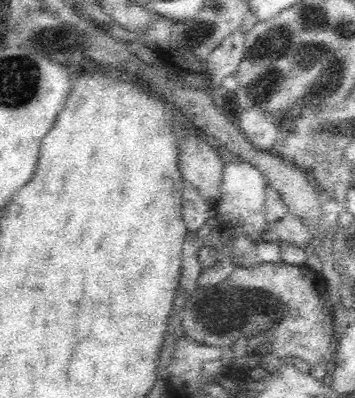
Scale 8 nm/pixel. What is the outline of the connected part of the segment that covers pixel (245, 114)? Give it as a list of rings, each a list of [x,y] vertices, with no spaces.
[[[247,108],[237,111],[234,118],[238,121],[238,127],[250,144],[261,151],[273,151],[279,138],[278,125],[274,123],[272,116],[258,108]]]

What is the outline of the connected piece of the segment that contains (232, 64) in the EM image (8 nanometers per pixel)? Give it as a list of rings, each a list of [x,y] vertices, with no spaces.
[[[236,30],[220,42],[208,56],[206,71],[210,75],[210,84],[206,87],[211,93],[218,91],[224,79],[235,75],[238,64],[244,58],[245,30]]]

